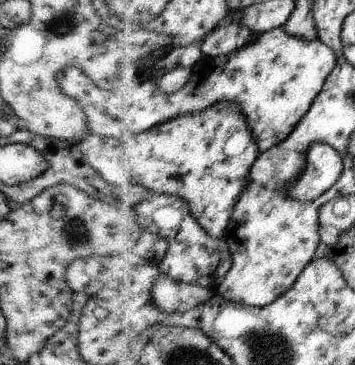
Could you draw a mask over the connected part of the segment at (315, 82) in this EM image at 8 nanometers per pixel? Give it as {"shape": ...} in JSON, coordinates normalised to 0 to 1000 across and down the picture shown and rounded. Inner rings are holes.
{"shape":[[[808,71],[789,74],[786,79],[752,88],[738,93],[724,104],[724,112],[710,115],[701,123],[693,123],[685,134],[665,140],[656,148],[645,151],[620,151],[608,159],[603,156],[577,156],[566,159],[566,167],[544,184],[541,208],[530,227],[515,236],[501,252],[490,258],[465,258],[459,244],[434,241],[431,230],[408,225],[403,233],[383,238],[380,247],[346,247],[346,249],[313,249],[313,247],[287,247],[276,241],[262,225],[259,216],[251,216],[248,205],[239,205],[239,197],[223,181],[194,181],[172,197],[161,197],[161,216],[172,241],[172,249],[180,249],[183,260],[203,266],[220,285],[223,293],[242,310],[242,345],[248,348],[248,370],[282,370],[282,373],[324,373],[327,378],[372,378],[375,373],[408,364],[411,359],[428,356],[431,348],[451,345],[456,337],[476,332],[479,326],[493,326],[507,321],[507,315],[527,312],[552,312],[583,304],[592,293],[608,290],[623,279],[668,279],[682,301],[699,315],[699,334],[721,370],[721,378],[730,384],[732,405],[741,416],[766,411],[777,397],[792,397],[806,381],[820,375],[820,367],[837,353],[837,345],[854,332],[854,323],[870,310],[870,301],[879,296],[879,288],[893,277],[896,260],[913,247],[915,230],[924,225],[927,208],[944,195],[944,186],[952,175],[952,151],[946,140],[927,129],[907,110],[876,112],[876,110],[851,110],[837,99],[820,93],[808,82]]]}

